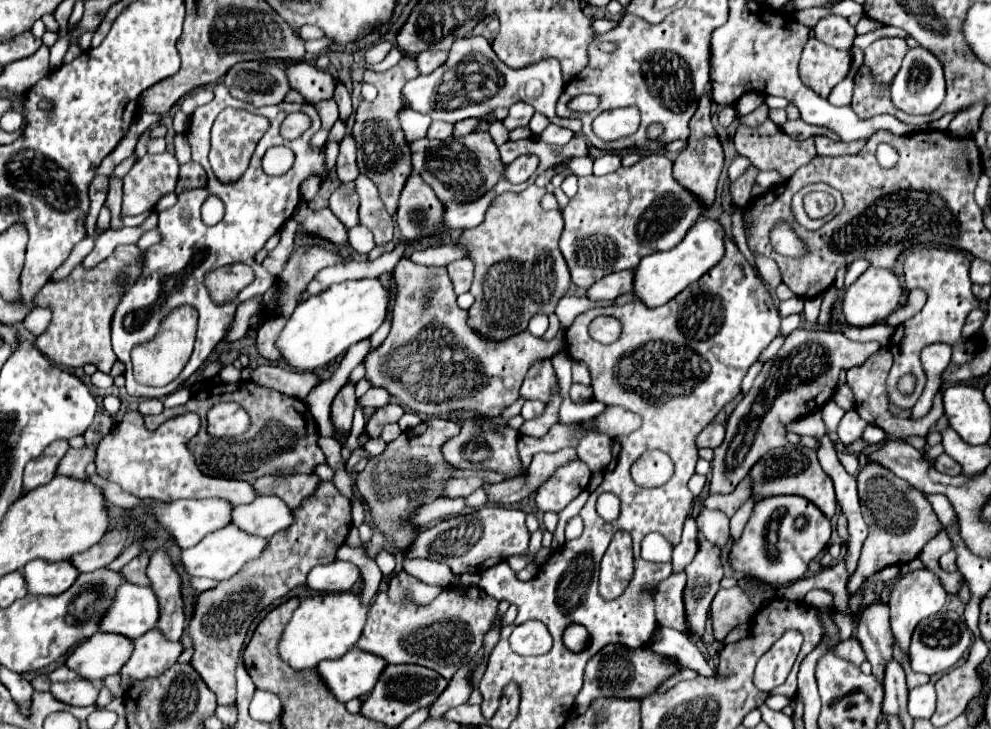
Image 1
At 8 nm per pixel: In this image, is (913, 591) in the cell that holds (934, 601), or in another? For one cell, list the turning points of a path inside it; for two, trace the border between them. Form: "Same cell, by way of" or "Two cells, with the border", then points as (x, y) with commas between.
Same cell, by way of (924, 598)

